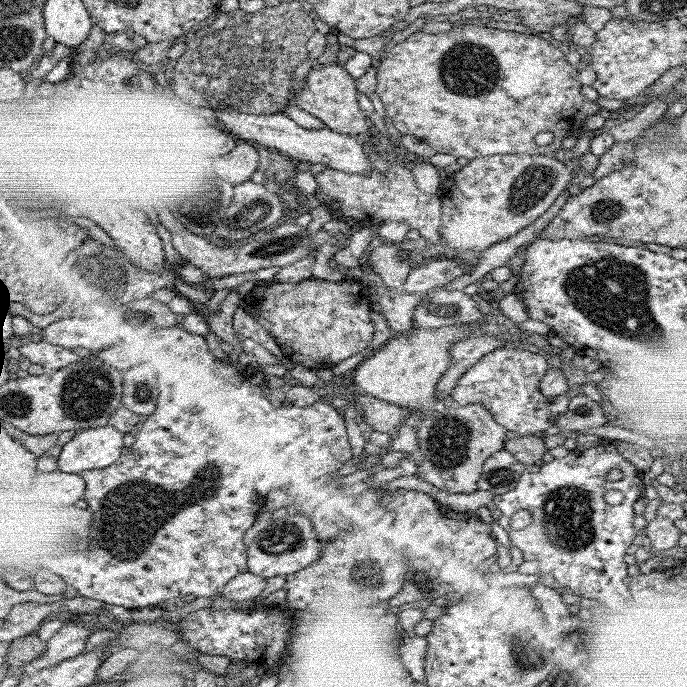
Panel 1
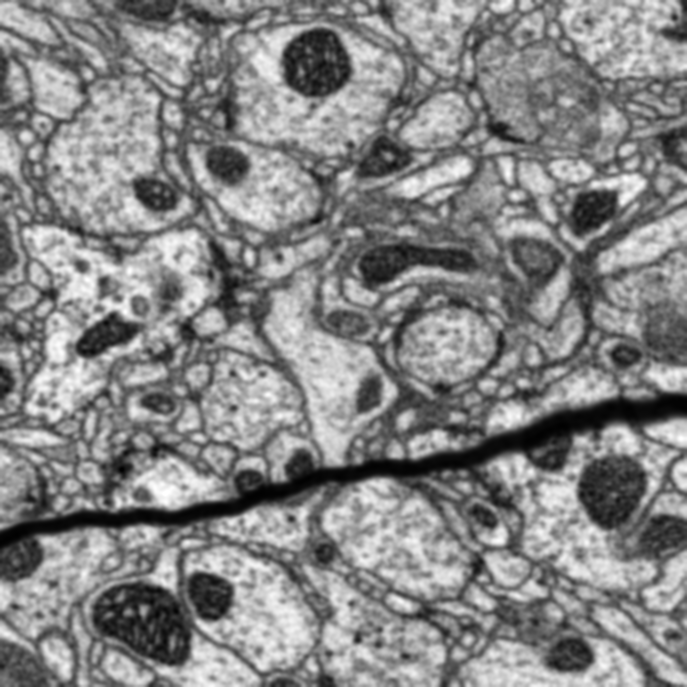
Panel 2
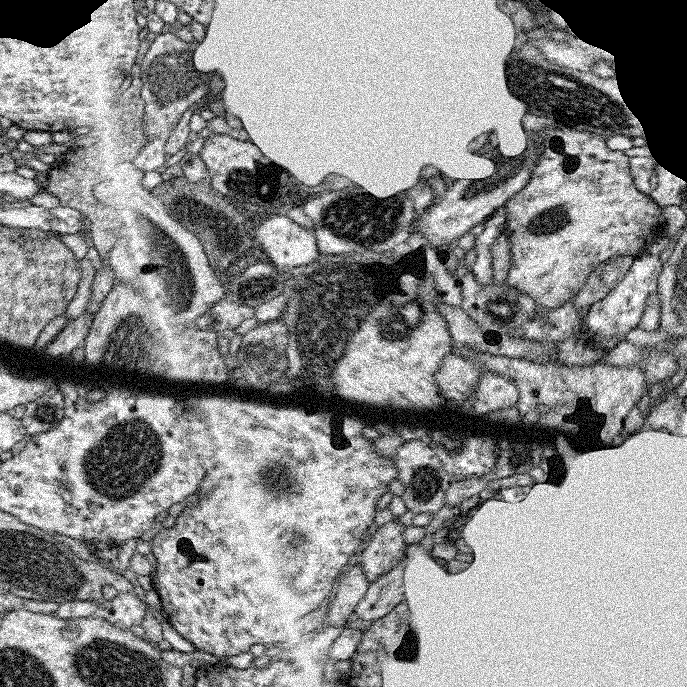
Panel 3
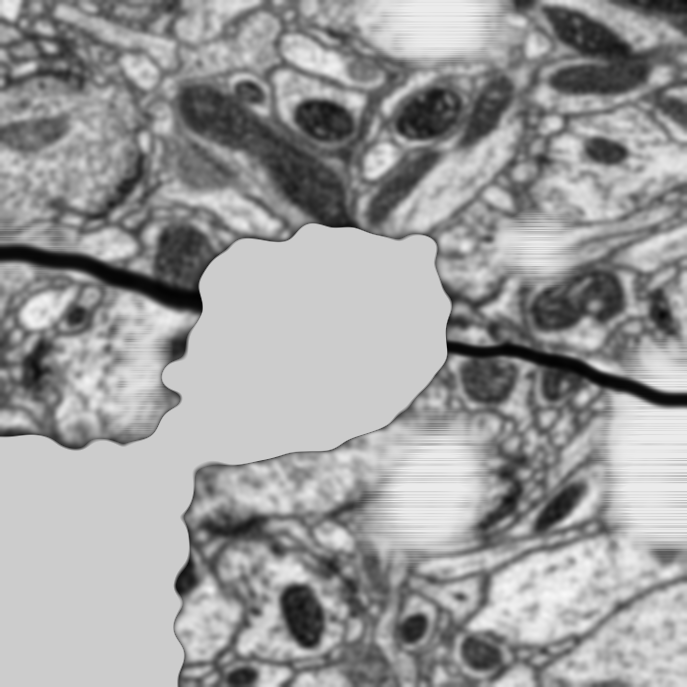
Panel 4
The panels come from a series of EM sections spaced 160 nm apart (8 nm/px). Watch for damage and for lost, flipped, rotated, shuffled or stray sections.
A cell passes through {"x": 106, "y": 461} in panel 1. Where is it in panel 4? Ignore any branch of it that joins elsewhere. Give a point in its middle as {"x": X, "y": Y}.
{"x": 42, "y": 311}

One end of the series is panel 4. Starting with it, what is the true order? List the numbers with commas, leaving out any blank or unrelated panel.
4, 3, 2, 1

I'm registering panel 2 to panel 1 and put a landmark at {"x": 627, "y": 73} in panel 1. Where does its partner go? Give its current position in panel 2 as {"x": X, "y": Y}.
{"x": 159, "y": 57}

